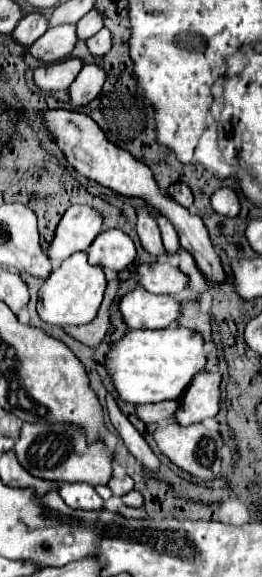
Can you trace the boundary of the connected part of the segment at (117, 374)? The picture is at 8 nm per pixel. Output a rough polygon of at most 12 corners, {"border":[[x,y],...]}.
{"border":[[130,330],[106,354],[122,402],[178,400],[204,370],[194,330]]}

